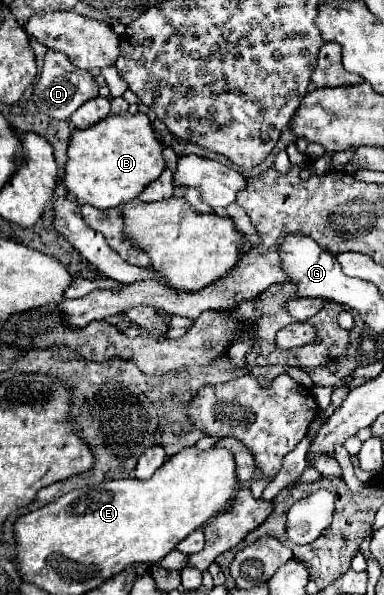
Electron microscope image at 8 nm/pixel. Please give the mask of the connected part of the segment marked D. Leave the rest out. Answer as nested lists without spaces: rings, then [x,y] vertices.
[[[48,49],[46,59],[44,59],[44,67],[40,73],[38,83],[34,85],[34,105],[38,107],[40,113],[50,115],[54,119],[68,119],[80,105],[84,105],[86,101],[98,97],[98,85],[94,81],[94,77],[90,75],[90,71],[82,71],[78,67],[74,67],[68,57],[60,51],[52,51]]]

